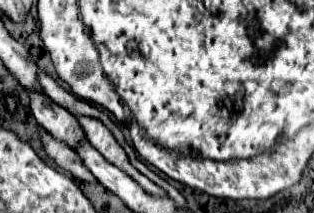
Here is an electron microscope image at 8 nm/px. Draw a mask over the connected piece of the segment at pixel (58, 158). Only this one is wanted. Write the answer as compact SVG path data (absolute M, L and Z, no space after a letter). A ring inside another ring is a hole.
M45 130L39 132L41 134L41 142L45 152L49 154L49 158L53 158L61 168L69 170L75 178L85 180L85 182L97 182L97 178L87 170L87 166L83 166L83 162L79 162L79 156L75 154L75 150L71 150L67 144L51 138L51 134L47 134Z

